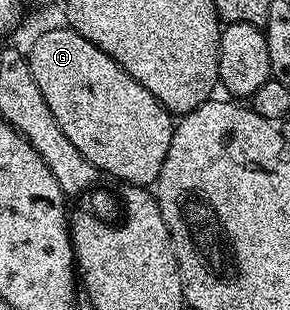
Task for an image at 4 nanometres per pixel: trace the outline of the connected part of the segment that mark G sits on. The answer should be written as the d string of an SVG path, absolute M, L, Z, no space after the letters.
M49 28L30 48L27 48L27 59L31 66L31 74L35 78L35 86L39 86L47 106L51 106L51 114L55 114L55 122L71 140L72 145L93 163L101 174L114 176L117 180L126 180L129 186L153 186L159 178L159 170L163 170L163 158L167 158L167 150L171 146L171 138L175 127L174 117L166 108L146 90L139 86L115 58L103 54L99 46L87 42L83 34L74 28Z

